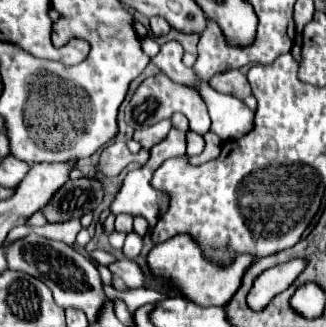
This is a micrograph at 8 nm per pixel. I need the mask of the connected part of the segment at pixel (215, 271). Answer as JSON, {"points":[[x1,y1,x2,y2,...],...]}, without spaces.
{"points":[[184,233,164,243,158,243,148,255,148,265,152,273,174,285,180,295,190,297,190,301,198,301,198,305,226,305,232,299,232,295,238,291,242,283,242,275,254,261,256,255,238,253,230,265,218,265,204,255,202,247,194,237]]}

